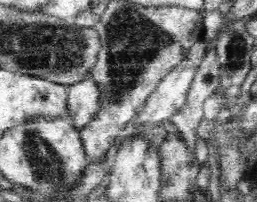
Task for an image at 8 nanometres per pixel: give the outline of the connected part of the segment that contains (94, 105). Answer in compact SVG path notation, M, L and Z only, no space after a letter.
M85 78L83 81L69 86L69 111L73 123L81 130L93 121L101 109L103 90L95 78Z

